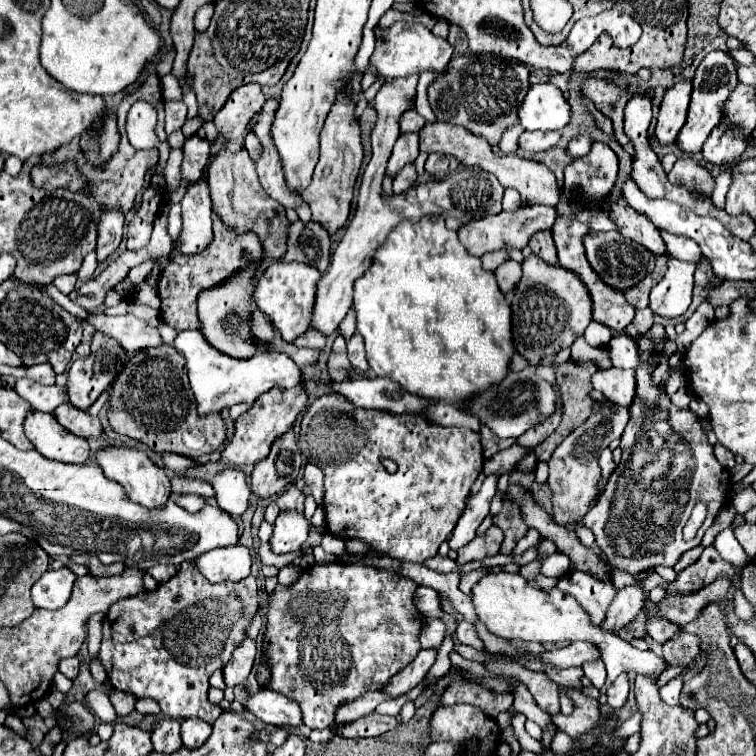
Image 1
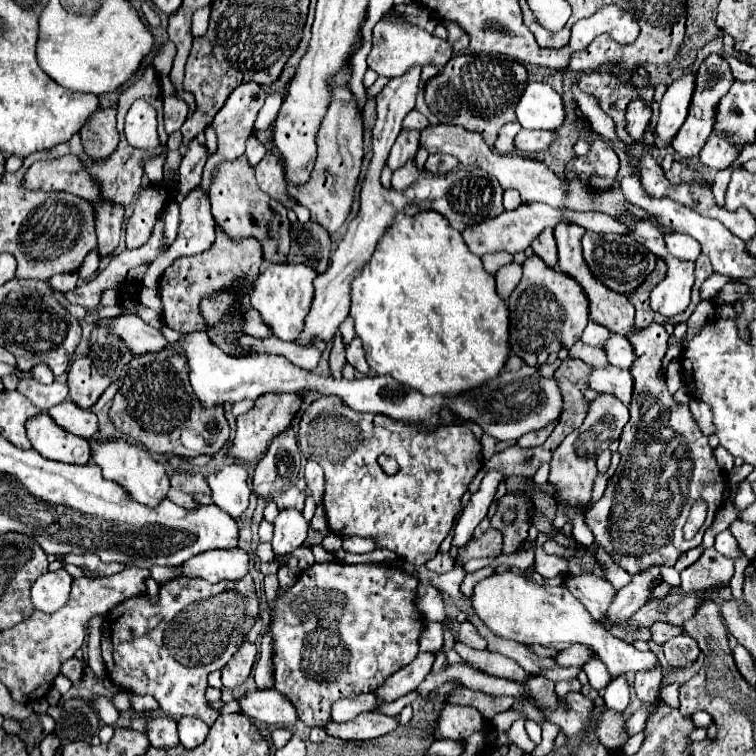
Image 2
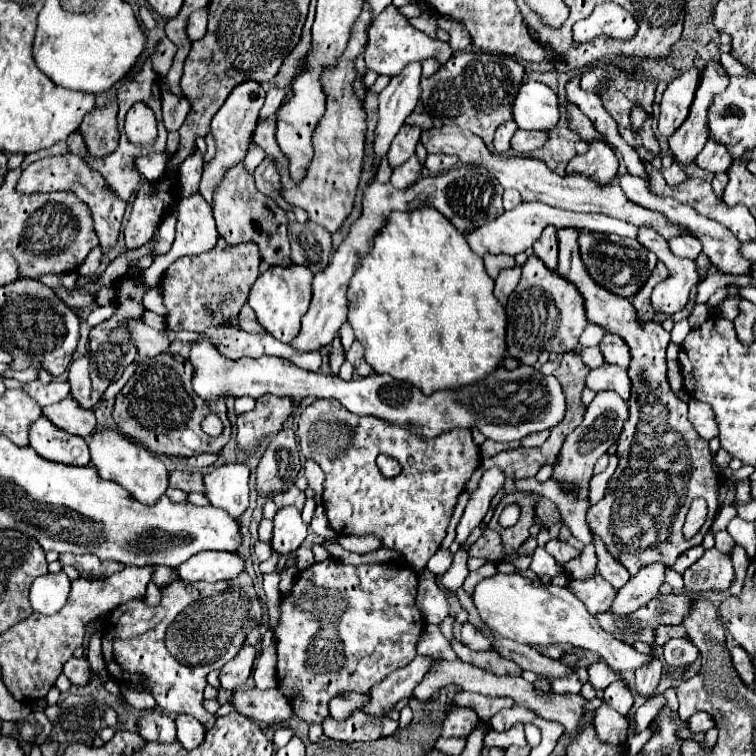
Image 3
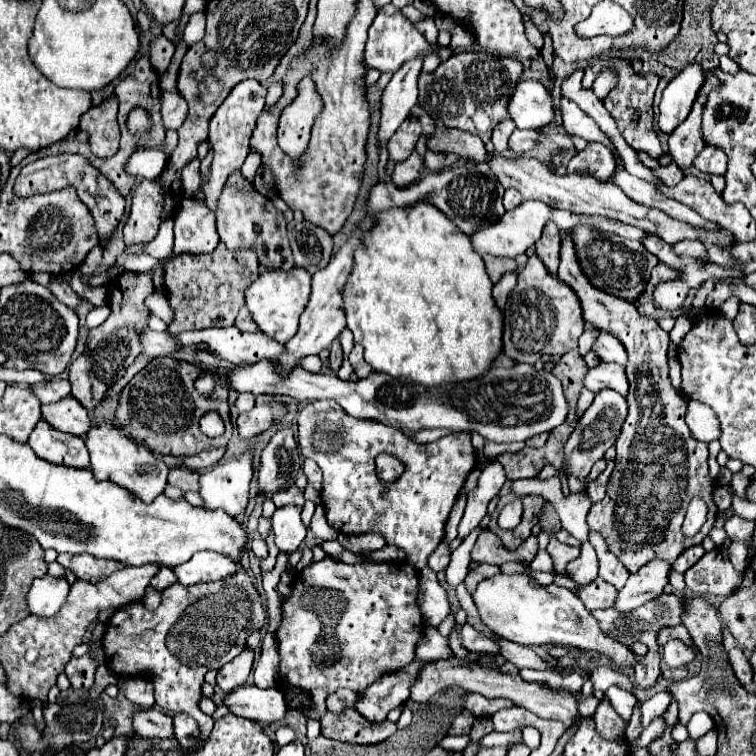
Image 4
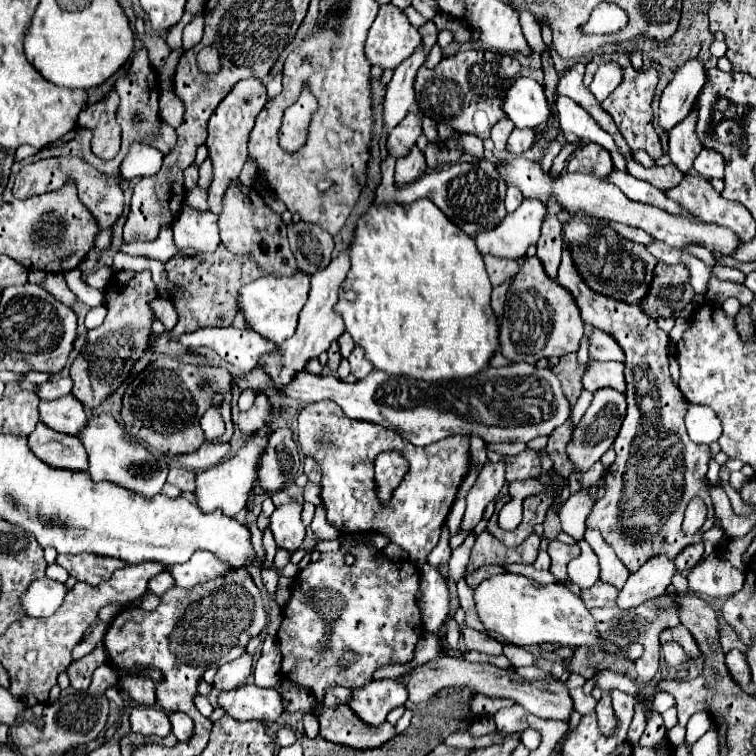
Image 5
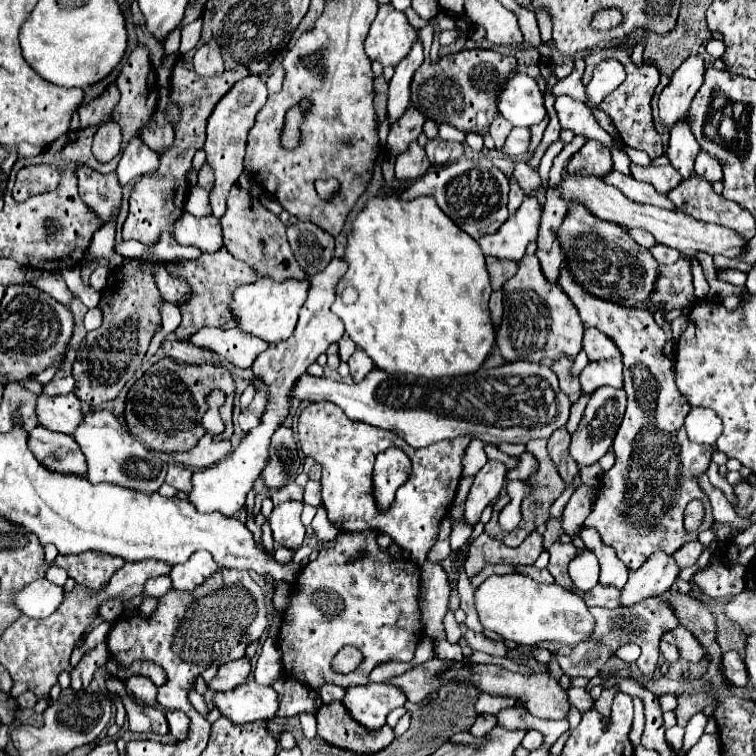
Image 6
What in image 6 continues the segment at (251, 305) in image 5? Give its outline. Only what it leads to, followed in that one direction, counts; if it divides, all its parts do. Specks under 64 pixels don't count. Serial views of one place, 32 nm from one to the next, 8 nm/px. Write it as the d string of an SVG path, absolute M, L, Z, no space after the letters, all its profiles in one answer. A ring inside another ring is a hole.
M258 278L252 284L240 286L234 292L232 300L232 312L234 318L240 322L240 328L244 332L250 332L266 342L278 344L280 340L286 340L292 336L296 322L298 322L298 312L306 300L310 282L308 280L268 280L268 278Z

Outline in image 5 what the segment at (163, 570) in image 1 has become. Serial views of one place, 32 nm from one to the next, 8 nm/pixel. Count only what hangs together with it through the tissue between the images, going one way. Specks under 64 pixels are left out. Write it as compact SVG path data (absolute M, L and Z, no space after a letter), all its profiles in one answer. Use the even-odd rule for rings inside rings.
M170 570L162 572L160 576L154 576L154 578L148 582L148 590L154 592L154 594L158 594L158 596L162 596L162 594L164 594L168 588L172 588L172 586L174 586L174 580L172 580Z

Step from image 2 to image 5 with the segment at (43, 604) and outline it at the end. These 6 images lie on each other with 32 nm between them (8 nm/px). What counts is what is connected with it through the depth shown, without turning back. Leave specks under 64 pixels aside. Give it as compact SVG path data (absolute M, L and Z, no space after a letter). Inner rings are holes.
M40 578L28 586L28 590L22 594L20 600L28 616L46 618L60 608L66 592L68 592L66 584L56 582L52 578Z

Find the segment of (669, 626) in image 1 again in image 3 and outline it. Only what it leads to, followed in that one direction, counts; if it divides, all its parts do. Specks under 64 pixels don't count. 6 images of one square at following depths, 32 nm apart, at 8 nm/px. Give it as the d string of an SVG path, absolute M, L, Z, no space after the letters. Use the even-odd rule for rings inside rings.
M662 624L662 626L656 626L656 630L654 630L654 636L656 636L656 644L660 644L660 646L664 646L670 638L678 638L678 636L686 636L686 630L684 630L684 626L680 624L680 626L666 626L666 624Z

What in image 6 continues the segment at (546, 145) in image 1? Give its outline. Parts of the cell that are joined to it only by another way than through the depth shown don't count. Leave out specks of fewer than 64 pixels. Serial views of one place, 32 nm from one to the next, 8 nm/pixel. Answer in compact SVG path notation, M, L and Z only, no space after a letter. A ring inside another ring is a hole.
M514 128L506 138L502 152L510 156L522 156L530 146L530 130L528 128Z

